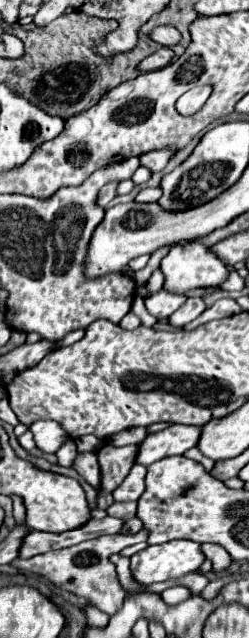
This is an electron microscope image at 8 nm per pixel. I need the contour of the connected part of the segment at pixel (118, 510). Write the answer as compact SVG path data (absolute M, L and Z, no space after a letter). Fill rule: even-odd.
M124 501L124 503L114 503L108 507L108 515L114 515L114 517L122 517L124 521L132 519L136 515L136 503L132 501Z

